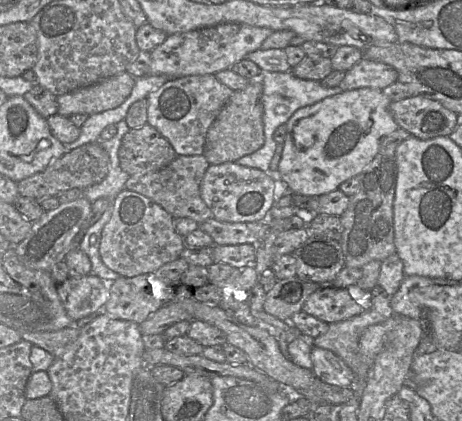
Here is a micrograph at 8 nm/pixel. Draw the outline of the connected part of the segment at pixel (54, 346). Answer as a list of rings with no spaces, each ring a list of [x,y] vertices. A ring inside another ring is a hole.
[[[75,324],[57,331],[20,332],[21,338],[36,345],[53,356],[59,356],[77,338],[79,328]]]

